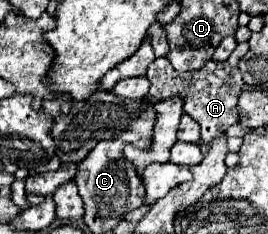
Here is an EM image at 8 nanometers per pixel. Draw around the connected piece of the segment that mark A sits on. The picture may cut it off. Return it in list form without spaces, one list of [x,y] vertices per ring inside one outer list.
[[[157,58],[147,68],[147,76],[151,80],[149,94],[155,100],[167,100],[167,98],[183,98],[183,112],[191,116],[201,126],[201,152],[209,152],[211,140],[225,134],[225,130],[237,122],[237,98],[243,88],[243,80],[237,68],[229,66],[227,62],[205,62],[203,68],[191,70],[191,72],[177,72],[167,58]]]

